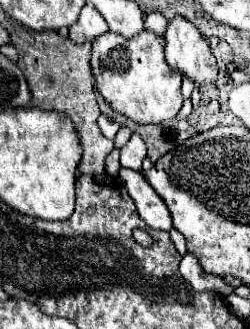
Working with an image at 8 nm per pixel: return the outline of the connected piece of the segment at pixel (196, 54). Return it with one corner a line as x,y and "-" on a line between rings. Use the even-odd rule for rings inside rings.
174,16
164,32
166,60
172,68
192,78
198,86
212,84
218,74
216,58
208,40
184,16

